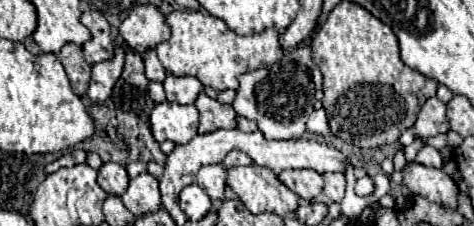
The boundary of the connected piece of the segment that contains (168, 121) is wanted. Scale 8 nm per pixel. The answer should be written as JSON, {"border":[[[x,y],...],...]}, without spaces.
{"border":[[[159,103],[151,113],[151,133],[161,141],[173,141],[175,145],[185,145],[197,135],[199,113],[195,105]]]}

